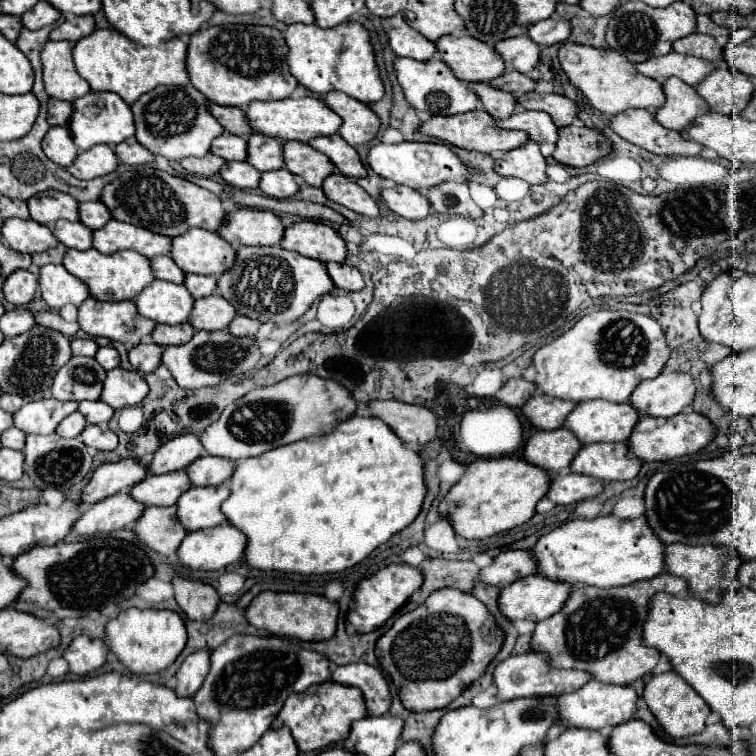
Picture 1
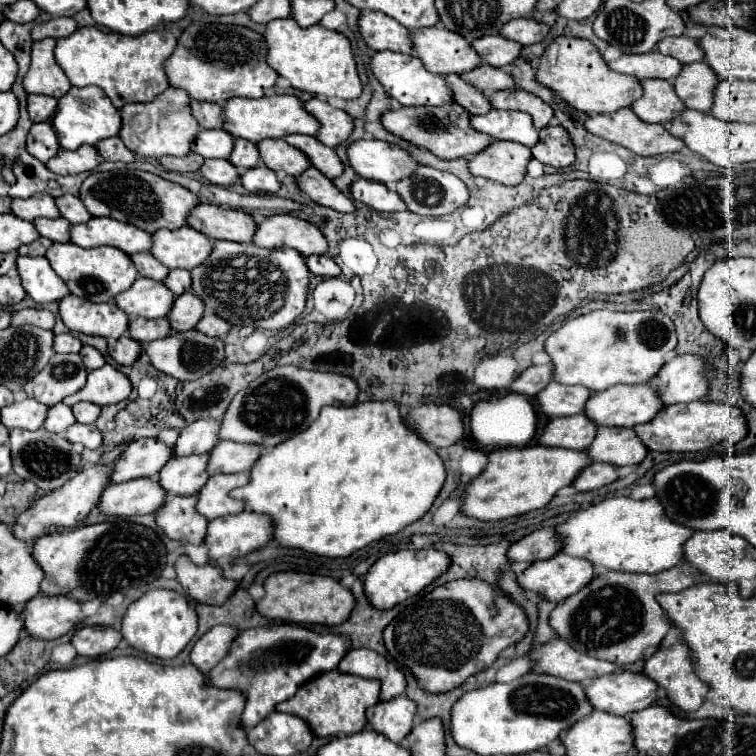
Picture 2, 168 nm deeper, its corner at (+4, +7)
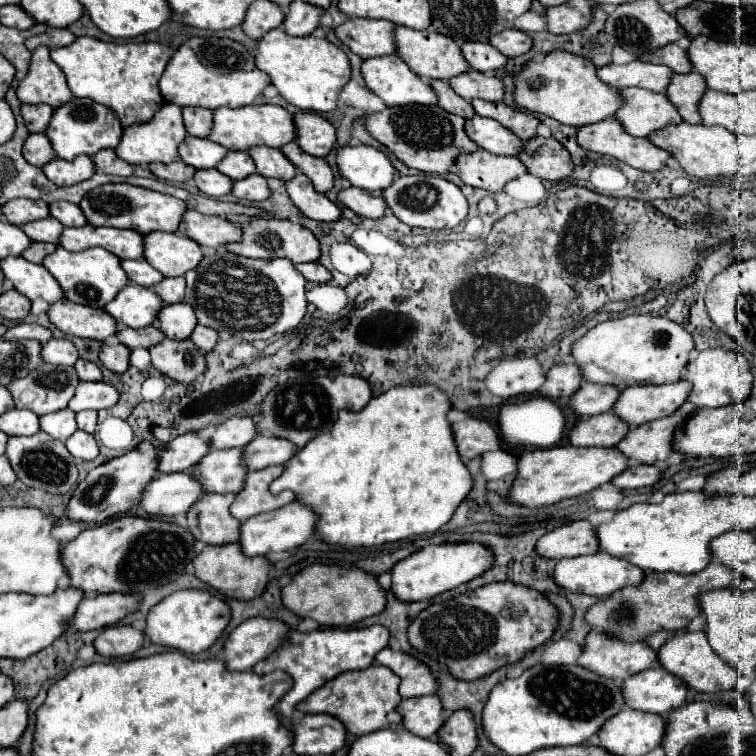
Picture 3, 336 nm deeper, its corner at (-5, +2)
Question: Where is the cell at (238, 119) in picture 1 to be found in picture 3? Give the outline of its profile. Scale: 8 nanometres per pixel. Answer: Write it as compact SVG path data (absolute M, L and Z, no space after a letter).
M184 107L182 119L188 135L192 137L208 137L212 129L212 111L202 107Z

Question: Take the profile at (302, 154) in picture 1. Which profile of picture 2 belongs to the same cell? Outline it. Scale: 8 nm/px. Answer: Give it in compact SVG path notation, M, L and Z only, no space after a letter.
M283 138L263 140L257 146L261 152L261 160L267 168L285 170L289 176L301 176L311 166L309 158L299 148L287 144Z

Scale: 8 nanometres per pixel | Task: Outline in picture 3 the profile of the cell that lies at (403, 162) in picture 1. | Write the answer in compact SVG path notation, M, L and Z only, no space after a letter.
M370 145L340 147L336 153L336 165L344 179L366 191L384 191L398 175L390 159Z

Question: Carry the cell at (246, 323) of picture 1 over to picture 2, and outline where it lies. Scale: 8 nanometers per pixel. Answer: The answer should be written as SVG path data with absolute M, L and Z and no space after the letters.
M205 314L203 322L199 322L195 328L197 328L199 332L209 334L209 336L217 336L217 338L221 338L221 336L229 334L231 324L229 324L227 320L223 320L221 316L217 316L217 314Z

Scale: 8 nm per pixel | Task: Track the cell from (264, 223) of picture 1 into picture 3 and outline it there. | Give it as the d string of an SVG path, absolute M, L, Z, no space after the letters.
M192 209L182 215L178 231L196 241L198 245L208 245L208 247L220 247L226 243L240 241L240 225L230 223L224 217L200 215Z

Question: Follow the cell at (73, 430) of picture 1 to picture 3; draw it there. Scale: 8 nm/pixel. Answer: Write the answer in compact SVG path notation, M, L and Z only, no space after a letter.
M64 409L60 413L48 413L40 417L40 429L54 439L66 441L78 427L74 421L74 413L70 409Z

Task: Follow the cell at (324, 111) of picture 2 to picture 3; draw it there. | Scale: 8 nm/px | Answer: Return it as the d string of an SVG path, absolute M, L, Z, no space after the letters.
M296 113L294 127L296 127L294 141L308 155L326 157L336 143L334 127L316 113Z

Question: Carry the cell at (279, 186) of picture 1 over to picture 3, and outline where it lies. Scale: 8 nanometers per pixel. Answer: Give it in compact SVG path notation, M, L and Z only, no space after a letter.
M254 173L254 175L234 183L232 195L238 199L246 199L246 201L264 201L270 197L270 189L266 185L266 179L260 177L258 173Z

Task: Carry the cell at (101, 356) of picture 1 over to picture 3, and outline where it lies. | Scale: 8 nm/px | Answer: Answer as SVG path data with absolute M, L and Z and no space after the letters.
M78 359L76 365L74 365L74 369L76 369L80 381L100 381L102 379L102 373L100 373L98 365L94 365L92 361Z

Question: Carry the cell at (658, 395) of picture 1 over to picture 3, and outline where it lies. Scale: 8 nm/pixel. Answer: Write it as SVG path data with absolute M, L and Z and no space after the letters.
M706 349L700 351L694 361L688 363L688 381L694 385L688 401L696 407L722 407L728 403L740 403L750 397L754 375L750 371L748 361L728 349Z

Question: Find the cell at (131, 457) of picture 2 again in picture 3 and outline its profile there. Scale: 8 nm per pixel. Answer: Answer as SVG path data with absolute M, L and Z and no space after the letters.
M184 433L172 439L160 453L160 473L190 471L210 451L210 441L198 433Z

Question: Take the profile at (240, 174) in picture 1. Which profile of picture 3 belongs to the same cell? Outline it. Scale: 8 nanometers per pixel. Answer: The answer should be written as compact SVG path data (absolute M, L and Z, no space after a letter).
M196 169L194 183L200 189L200 193L204 193L206 197L212 197L212 199L218 199L232 191L232 179L224 177L216 169Z

